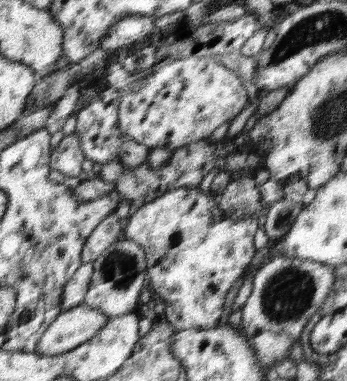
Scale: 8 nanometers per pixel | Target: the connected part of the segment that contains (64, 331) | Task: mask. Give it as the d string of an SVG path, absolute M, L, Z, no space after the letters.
M87 303L65 311L43 335L37 353L59 356L74 351L95 339L110 319L103 309L94 309Z

